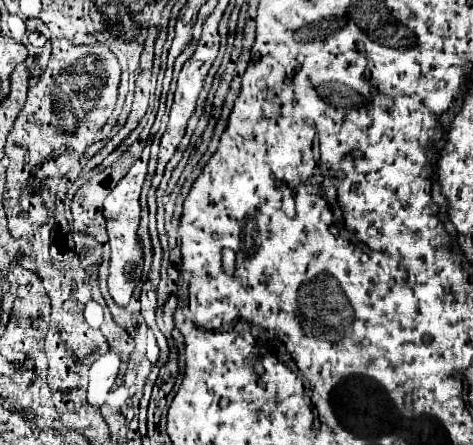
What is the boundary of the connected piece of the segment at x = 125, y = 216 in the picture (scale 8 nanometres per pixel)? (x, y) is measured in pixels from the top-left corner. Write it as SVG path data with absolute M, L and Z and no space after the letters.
M134 163L130 167L130 171L126 173L126 177L120 179L120 183L110 191L110 195L104 201L104 219L106 219L108 239L110 239L108 243L110 243L110 249L112 249L108 289L110 289L112 299L118 305L122 305L122 307L128 305L130 295L134 291L134 285L136 285L136 281L130 281L132 277L136 277L134 265L138 263L138 275L142 271L142 267L140 267L142 259L140 259L140 249L138 249L140 241L138 241L136 229L138 229L138 223L140 223L140 203L138 203L138 197L140 197L144 175L146 175L146 163Z

